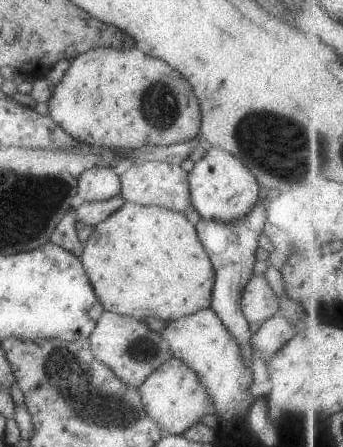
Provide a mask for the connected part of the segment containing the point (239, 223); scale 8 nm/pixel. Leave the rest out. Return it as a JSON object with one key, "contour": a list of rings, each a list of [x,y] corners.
{"contour":[[[262,201],[256,202],[252,209],[242,217],[236,218],[233,222],[219,222],[205,220],[200,217],[195,225],[195,230],[208,254],[214,272],[214,283],[211,291],[210,308],[218,316],[222,325],[234,338],[238,346],[242,361],[250,368],[252,365],[251,333],[248,331],[248,322],[241,310],[241,293],[252,276],[252,265],[254,265],[254,251],[258,249],[258,235],[260,235],[266,222],[265,207]]]}

